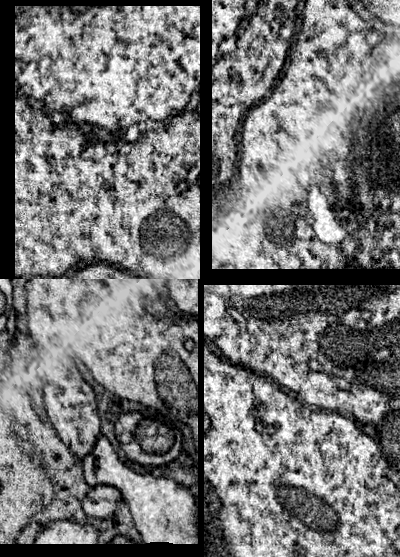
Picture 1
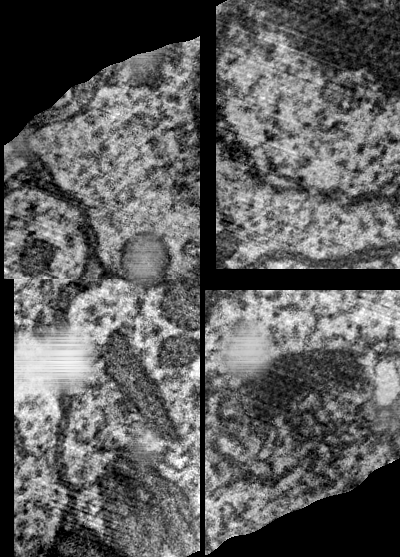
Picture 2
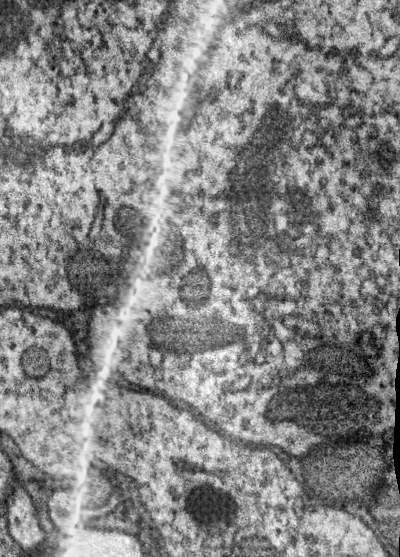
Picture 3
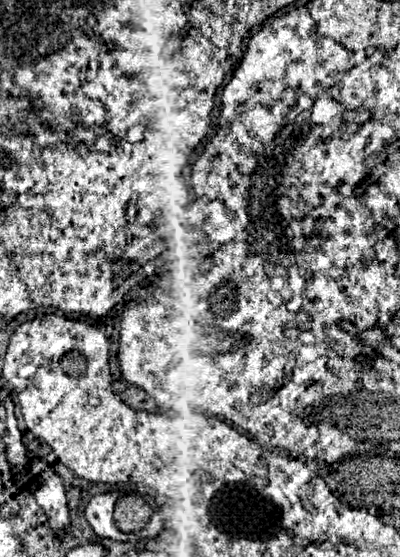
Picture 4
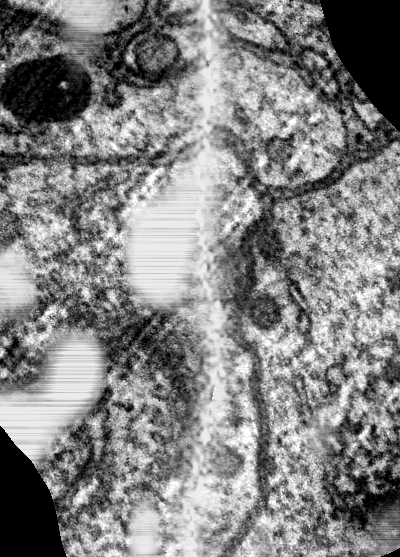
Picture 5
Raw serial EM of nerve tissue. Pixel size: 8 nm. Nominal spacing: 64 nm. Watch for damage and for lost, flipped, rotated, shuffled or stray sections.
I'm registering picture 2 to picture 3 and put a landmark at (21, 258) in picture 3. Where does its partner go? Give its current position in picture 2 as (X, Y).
(124, 194)

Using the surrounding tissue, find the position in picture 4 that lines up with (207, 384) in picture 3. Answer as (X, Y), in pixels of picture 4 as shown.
(238, 389)

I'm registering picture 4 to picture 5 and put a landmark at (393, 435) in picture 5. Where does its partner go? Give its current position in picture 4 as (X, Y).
(103, 54)

